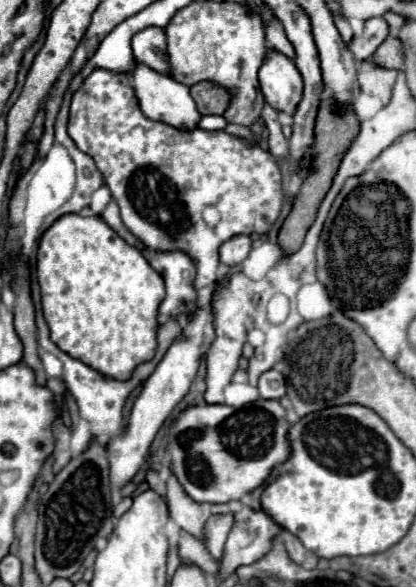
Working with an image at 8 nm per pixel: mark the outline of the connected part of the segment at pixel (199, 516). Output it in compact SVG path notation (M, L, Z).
M170 475L166 483L166 501L170 509L170 519L186 533L202 541L202 527L206 527L204 507L200 503L194 503L194 499L190 499L186 491L182 491L182 485L174 475Z

